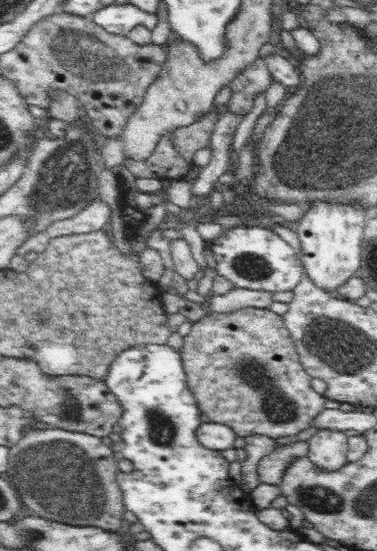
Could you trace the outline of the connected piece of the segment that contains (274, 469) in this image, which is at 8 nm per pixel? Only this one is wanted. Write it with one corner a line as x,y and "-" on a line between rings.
297,441
291,444
285,444
273,449
259,461
258,477
263,484
280,486
282,476
285,475
286,468
290,466
291,461
298,457
307,458
309,453
309,444
307,441

